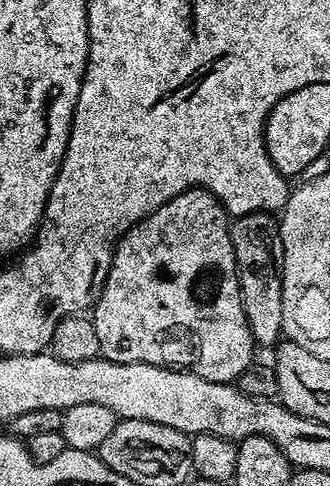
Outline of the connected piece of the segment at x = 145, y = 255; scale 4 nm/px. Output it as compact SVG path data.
M189 187L182 195L170 199L158 211L149 213L143 217L137 225L127 229L123 237L116 242L112 251L112 262L110 271L106 275L106 283L98 294L94 308L91 310L90 318L98 335L100 344L99 356L108 361L118 363L150 363L151 365L162 365L165 369L179 369L186 373L193 373L202 379L211 381L222 381L232 383L239 379L253 364L252 349L254 342L252 332L246 319L246 311L242 307L240 298L240 274L236 272L236 256L232 246L232 231L230 228L230 215L224 210L224 204L208 192L207 189Z

